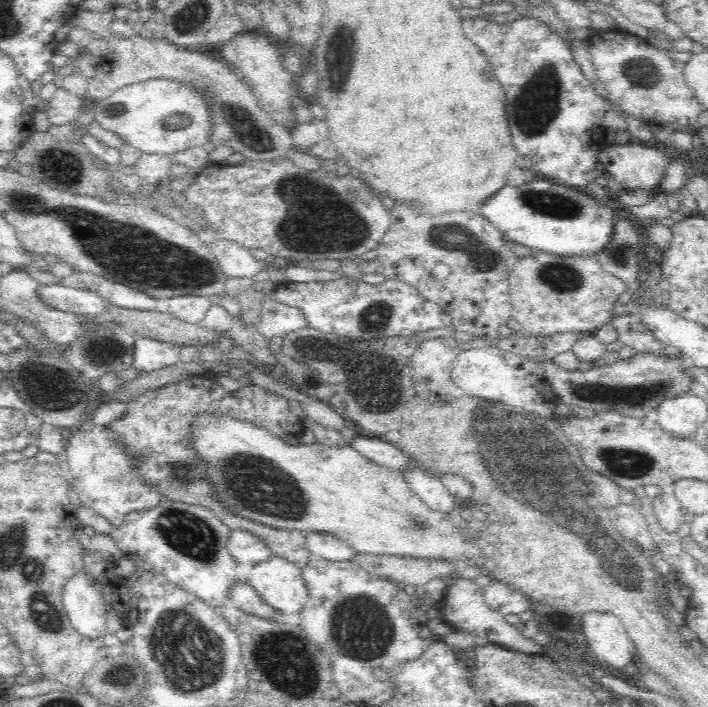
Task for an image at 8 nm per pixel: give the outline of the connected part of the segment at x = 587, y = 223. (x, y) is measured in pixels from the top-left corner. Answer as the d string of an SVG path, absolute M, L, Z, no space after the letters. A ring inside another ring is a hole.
M532 182L502 188L482 208L484 217L510 242L545 252L556 257L598 256L602 254L615 236L616 205L598 201L586 191L568 188L556 182Z

